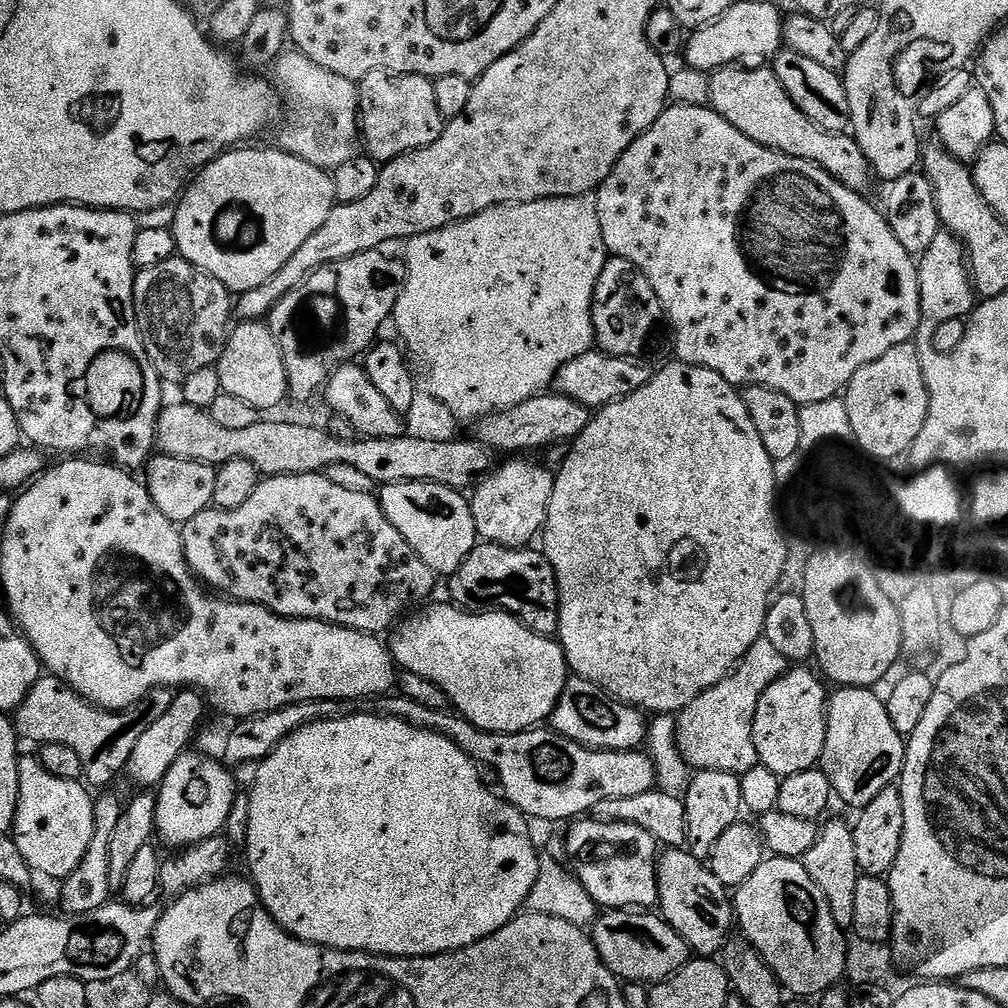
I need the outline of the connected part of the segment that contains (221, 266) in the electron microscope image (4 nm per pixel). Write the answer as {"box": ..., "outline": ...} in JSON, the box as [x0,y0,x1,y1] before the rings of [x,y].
{"box":[171,146,337,294],"outline":[[[252,146],[226,150],[195,173],[175,205],[176,217],[171,227],[177,253],[206,275],[222,282],[233,294],[254,290],[270,282],[274,274],[278,274],[278,270],[282,270],[282,266],[302,250],[302,242],[306,242],[306,238],[310,238],[310,234],[330,218],[330,210],[337,205],[334,182],[325,169],[289,152],[282,152],[276,146],[248,147]]]}

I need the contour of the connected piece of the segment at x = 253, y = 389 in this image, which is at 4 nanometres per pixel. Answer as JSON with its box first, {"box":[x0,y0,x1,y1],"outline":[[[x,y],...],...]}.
{"box":[214,322,288,410],"outline":[[[240,322],[229,331],[220,359],[214,367],[220,379],[220,391],[234,394],[257,410],[276,408],[288,396],[288,371],[282,362],[282,352],[274,334],[264,322]]]}

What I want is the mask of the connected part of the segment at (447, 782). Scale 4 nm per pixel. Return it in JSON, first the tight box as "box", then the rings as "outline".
{"box":[247,710,541,956],"outline":[[[361,710],[353,716],[341,714],[330,720],[301,724],[259,763],[258,778],[248,792],[247,875],[256,885],[256,892],[274,922],[278,922],[278,926],[282,926],[282,930],[294,938],[319,948],[368,952],[371,956],[444,956],[448,952],[461,952],[494,935],[502,930],[502,926],[515,920],[527,905],[530,890],[534,890],[534,882],[538,880],[541,861],[541,857],[536,856],[536,844],[528,829],[529,821],[523,812],[519,812],[495,791],[492,793],[480,781],[481,769],[476,761],[457,744],[450,742],[450,738],[425,728],[410,726],[393,716],[373,716],[371,712]]]}

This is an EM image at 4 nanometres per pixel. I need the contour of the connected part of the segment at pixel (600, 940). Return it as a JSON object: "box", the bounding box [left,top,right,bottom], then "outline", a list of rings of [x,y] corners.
{"box":[590,910,690,985],"outline":[[[644,910],[605,911],[597,915],[590,935],[602,962],[624,982],[655,985],[667,980],[690,959],[688,943],[659,915]]]}

